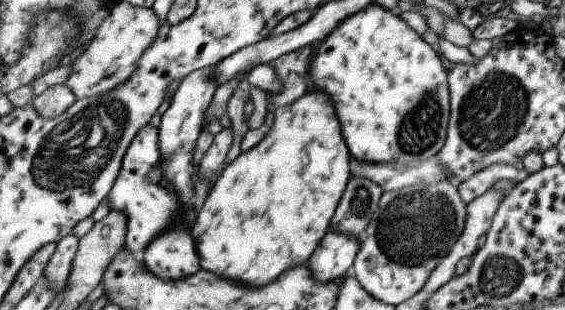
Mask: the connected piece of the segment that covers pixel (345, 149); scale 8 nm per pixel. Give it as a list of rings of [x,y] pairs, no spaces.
[[[316,89],[311,93],[305,94],[294,104],[273,108],[273,104],[269,103],[269,106],[275,115],[275,122],[270,128],[267,137],[252,150],[242,152],[235,161],[226,166],[223,173],[214,182],[214,186],[204,206],[197,211],[196,221],[191,228],[194,242],[198,246],[199,257],[201,262],[203,262],[202,270],[223,276],[223,278],[233,280],[233,282],[241,282],[241,284],[247,284],[247,286],[251,284],[251,288],[257,289],[275,283],[289,270],[310,262],[310,259],[314,257],[314,253],[322,245],[326,235],[331,232],[333,219],[338,211],[339,204],[342,202],[341,198],[346,194],[352,180],[351,162],[353,157],[350,154],[349,146],[346,144],[346,139],[343,137],[341,124],[339,123],[338,114],[335,111],[331,96]]]

